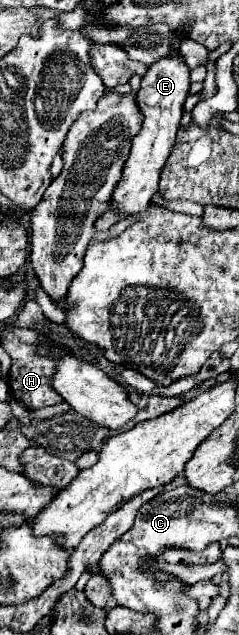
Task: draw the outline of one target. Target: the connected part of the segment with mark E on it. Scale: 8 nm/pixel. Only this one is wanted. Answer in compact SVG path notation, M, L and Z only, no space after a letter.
M172 55L172 59L156 61L142 77L142 85L140 91L136 93L136 101L144 115L144 123L140 133L132 141L132 151L124 165L122 181L114 189L112 205L110 205L112 211L122 215L142 213L148 207L152 195L158 191L160 171L174 147L182 119L182 105L188 97L188 89L190 89L190 69L178 55Z

